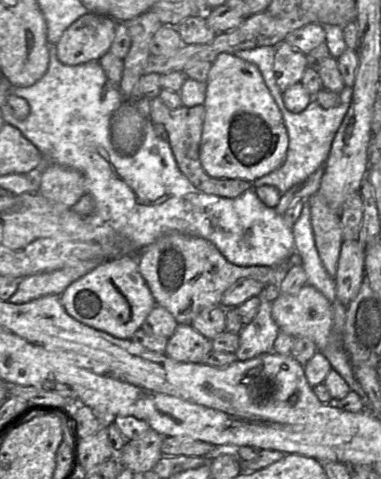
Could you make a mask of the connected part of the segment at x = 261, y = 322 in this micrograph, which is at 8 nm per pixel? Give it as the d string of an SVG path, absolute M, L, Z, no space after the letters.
M262 292L258 297L260 305L256 316L239 332L239 347L235 354L240 361L273 351L274 342L280 331L271 316L272 303Z

